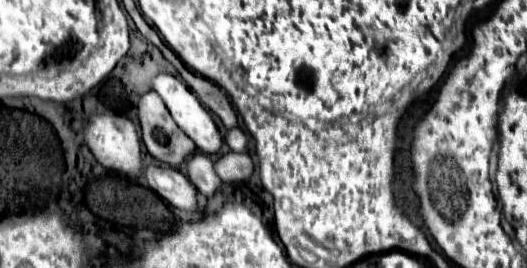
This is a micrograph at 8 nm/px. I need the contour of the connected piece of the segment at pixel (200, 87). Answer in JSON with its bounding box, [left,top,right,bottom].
[157,42,237,128]

